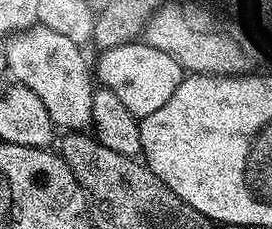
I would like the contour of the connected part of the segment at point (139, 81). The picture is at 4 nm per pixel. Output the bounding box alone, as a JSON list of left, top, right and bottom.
[95,40,183,120]

